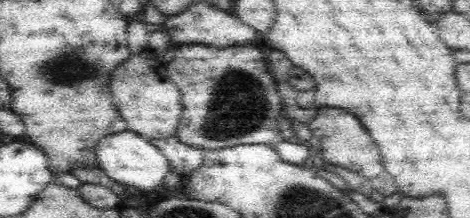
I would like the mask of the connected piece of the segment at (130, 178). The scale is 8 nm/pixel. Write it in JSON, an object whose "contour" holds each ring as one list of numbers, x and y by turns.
{"contour":[[129,130,105,136,94,147,97,152,97,164,107,177,143,193,162,193,165,177,174,172,163,154,159,152,159,147,155,147,147,138]]}

